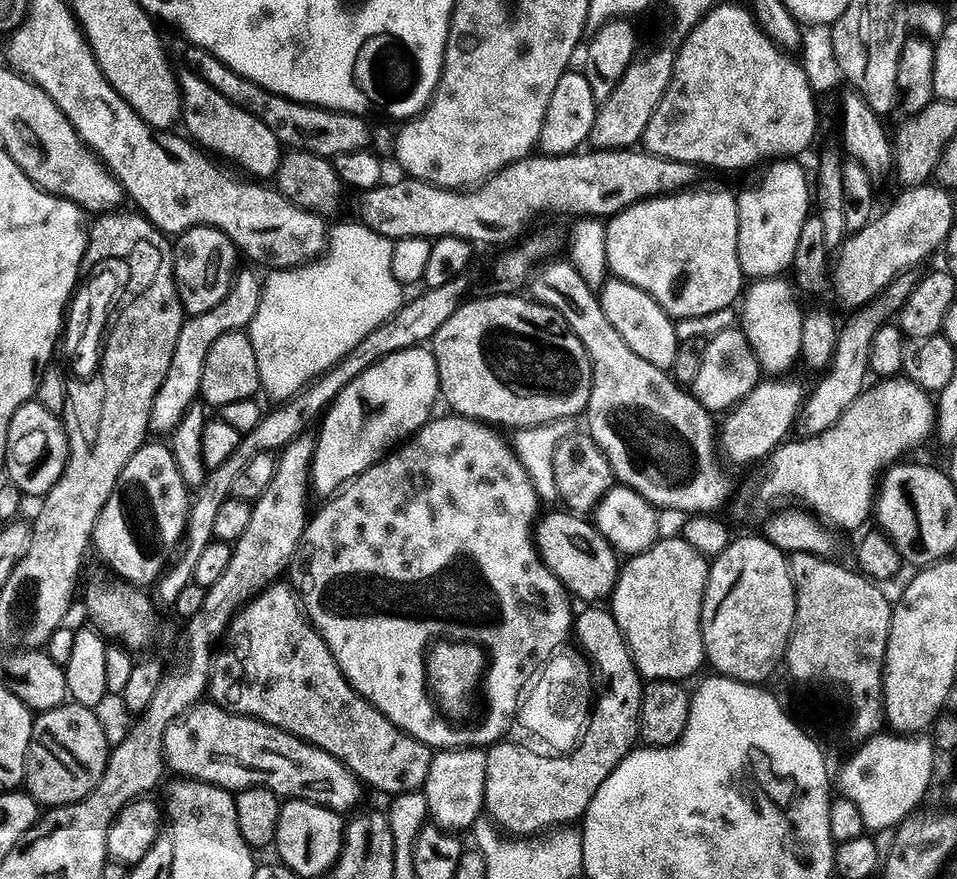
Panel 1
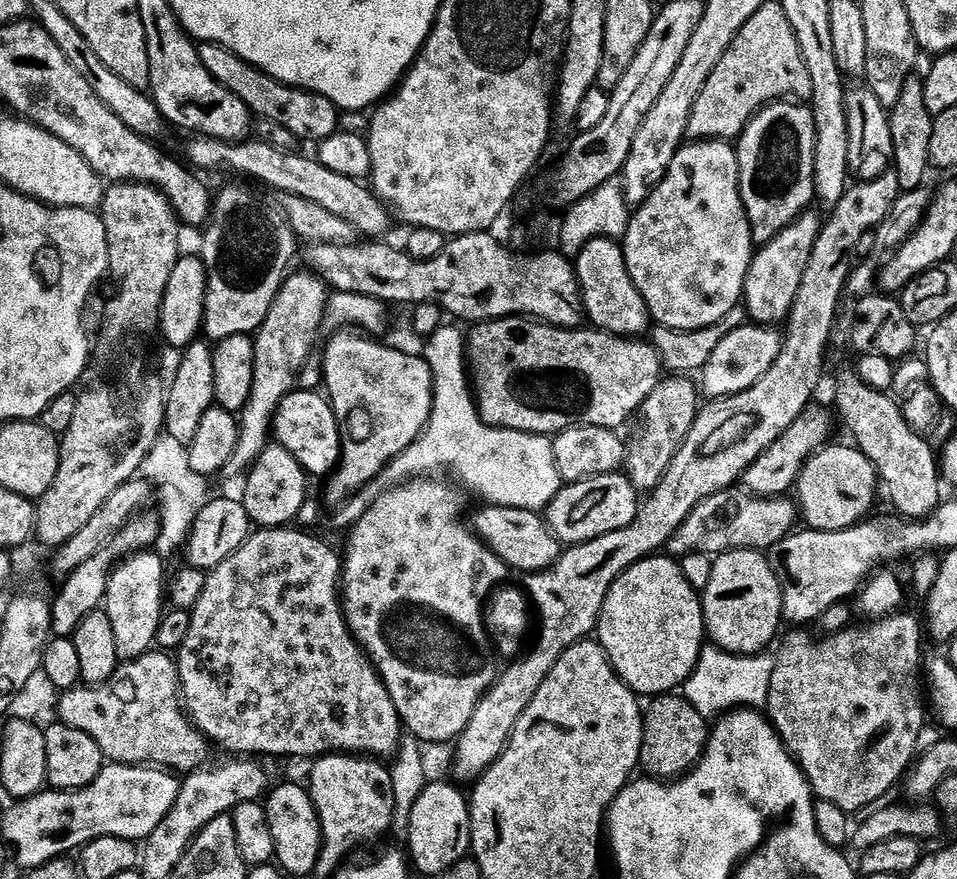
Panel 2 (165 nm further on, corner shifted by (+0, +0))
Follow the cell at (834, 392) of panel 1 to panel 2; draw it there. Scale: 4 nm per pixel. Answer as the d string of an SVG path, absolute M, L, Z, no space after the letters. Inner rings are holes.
M810 406L744 471L742 484L751 495L784 498L793 491L808 459L833 439L832 416L824 408ZM832 436L832 437L831 437ZM745 484L745 485L744 485ZM789 492L789 493L788 493Z

